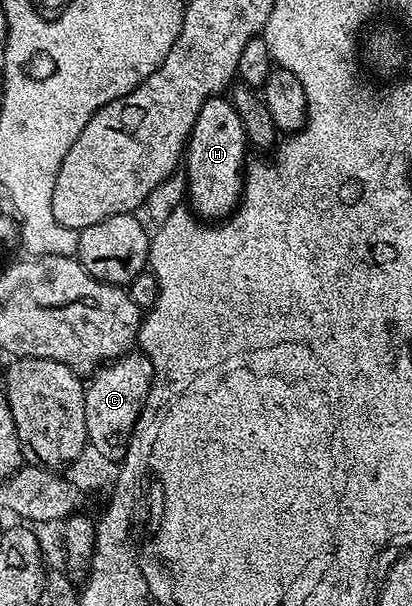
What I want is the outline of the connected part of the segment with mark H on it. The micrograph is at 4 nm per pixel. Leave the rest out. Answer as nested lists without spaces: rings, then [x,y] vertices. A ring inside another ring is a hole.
[[[214,95],[205,101],[205,105],[201,105],[201,113],[197,113],[197,121],[185,148],[185,182],[189,192],[189,207],[200,220],[222,220],[238,207],[243,194],[243,158],[247,151],[247,134],[230,98]]]

